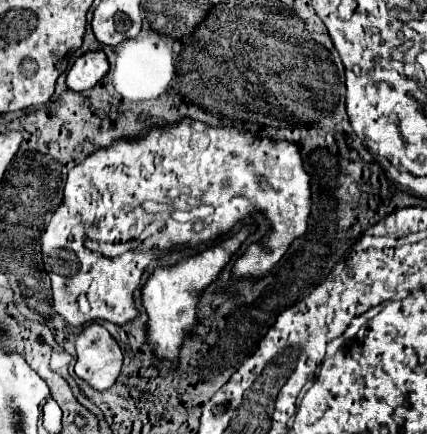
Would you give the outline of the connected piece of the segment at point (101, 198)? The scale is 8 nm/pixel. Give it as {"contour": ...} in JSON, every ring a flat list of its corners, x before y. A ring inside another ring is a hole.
{"contour":[[181,120,165,128,153,128,139,140,121,138,113,142,113,146,93,152,69,172,65,188,63,188,63,202,59,204,51,222,47,224,45,232,39,238,41,254,43,254,43,268,47,276,51,278,53,308,73,326,83,326,85,322,97,322,97,320,109,320,121,326,139,314,133,306,133,292,141,286,143,268,147,268,155,260,155,248,169,248,173,244,185,244,185,242,199,244,199,242,211,240,219,232,227,232,227,228,233,228,239,220,249,218,249,214,255,210,263,210,267,218,275,222,273,232,267,238,263,238,259,244,251,244,247,248,247,252,233,266,233,278,245,278,245,276,263,278,283,258,293,238,297,238,299,234,307,230,309,206,311,206,309,176,307,172,303,172,303,162,301,162,297,144,291,144,291,142,273,144,267,138,253,138,251,134,237,132,235,128,211,128,193,120],[189,186,193,186,193,190,199,190,201,204,215,208,213,216,203,218,199,222,163,226,155,236,145,240,145,246,149,248,147,254,127,252,111,260,83,248,85,238,95,240,97,244,105,244,111,240,113,242,137,240,145,224,149,224,149,218,143,210,143,202,145,200,165,202,167,192,171,188,189,188]]}

